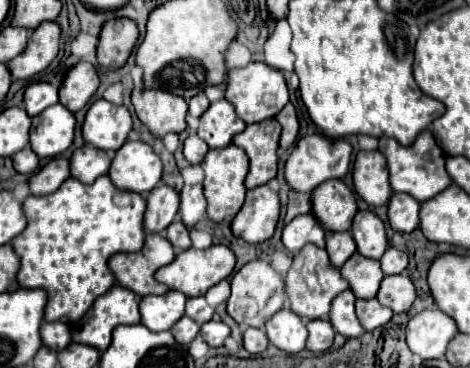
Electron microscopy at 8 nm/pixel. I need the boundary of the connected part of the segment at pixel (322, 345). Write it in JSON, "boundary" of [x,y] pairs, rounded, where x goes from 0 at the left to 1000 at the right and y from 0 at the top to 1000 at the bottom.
{"boundary":[[[660,870],[655,875],[655,935],[664,957],[694,957],[711,929],[711,891],[698,870]]]}

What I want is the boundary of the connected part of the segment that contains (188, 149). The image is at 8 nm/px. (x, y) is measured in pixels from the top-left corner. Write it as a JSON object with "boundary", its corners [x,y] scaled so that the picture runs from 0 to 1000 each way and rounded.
{"boundary":[[[404,364],[391,386],[391,429],[404,446],[426,446],[443,413],[443,391],[421,370],[421,364]]]}

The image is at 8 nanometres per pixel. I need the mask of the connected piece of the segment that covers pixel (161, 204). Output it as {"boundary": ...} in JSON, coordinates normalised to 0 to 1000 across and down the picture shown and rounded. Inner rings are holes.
{"boundary":[[[336,500],[315,527],[311,549],[315,549],[315,560],[311,560],[311,582],[306,582],[306,625],[345,636],[345,625],[353,625],[366,609],[366,598],[379,576],[383,533],[366,505]]]}

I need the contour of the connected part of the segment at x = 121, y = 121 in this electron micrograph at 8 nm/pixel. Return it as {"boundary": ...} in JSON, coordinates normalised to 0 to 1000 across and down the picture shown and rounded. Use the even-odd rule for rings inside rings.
{"boundary":[[[204,272],[183,304],[174,364],[183,391],[213,408],[247,413],[281,353],[281,315],[268,288],[247,288],[226,272]]]}

